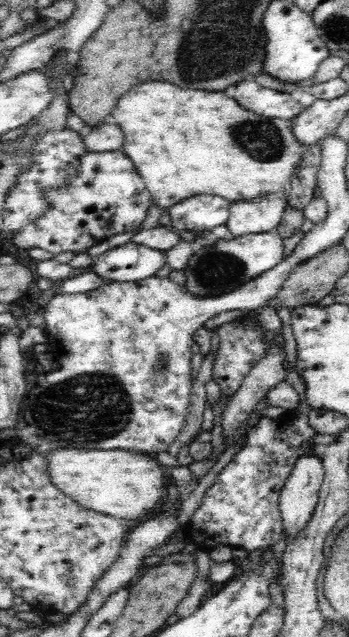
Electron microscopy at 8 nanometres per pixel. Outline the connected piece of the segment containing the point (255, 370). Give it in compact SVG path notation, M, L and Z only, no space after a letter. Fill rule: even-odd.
M272 346L267 355L251 368L235 395L226 403L221 420L225 440L236 434L240 423L253 413L257 403L266 397L271 386L285 380L285 347Z

